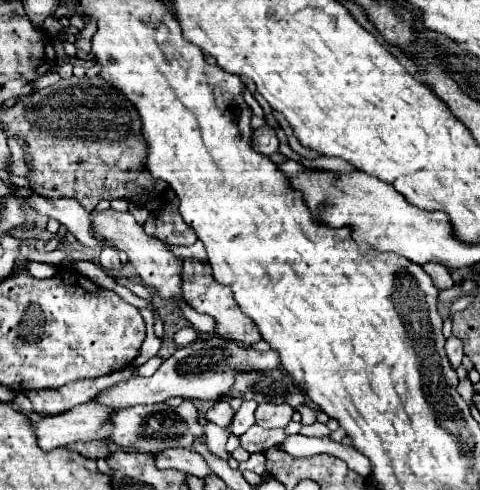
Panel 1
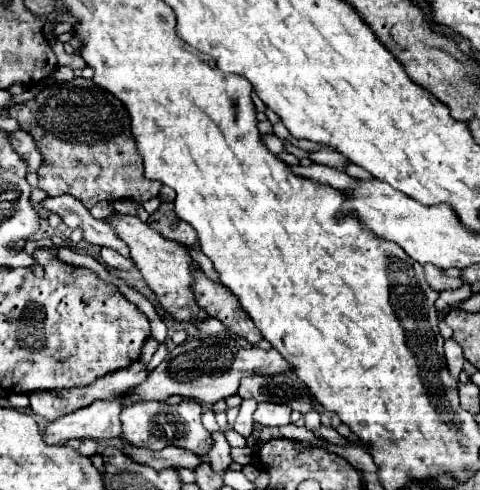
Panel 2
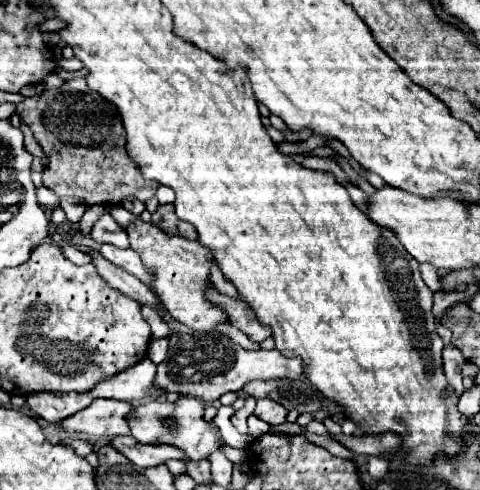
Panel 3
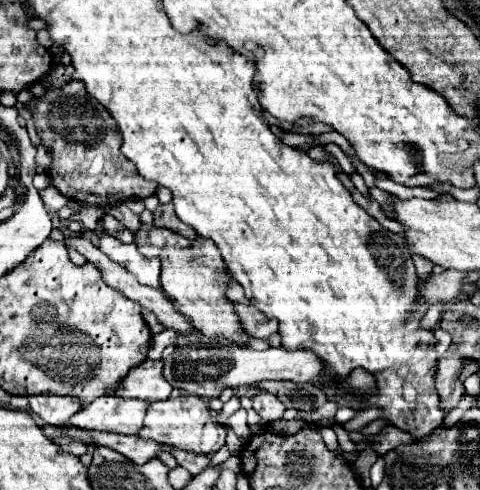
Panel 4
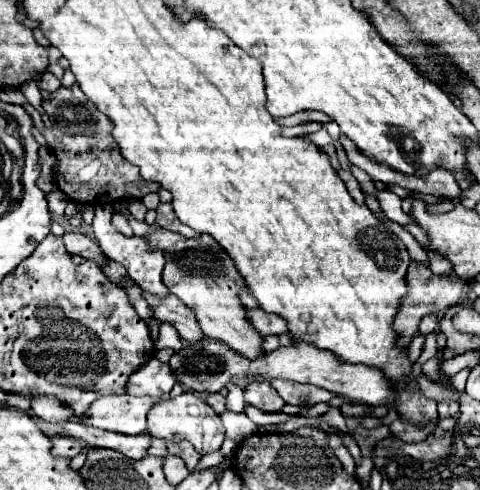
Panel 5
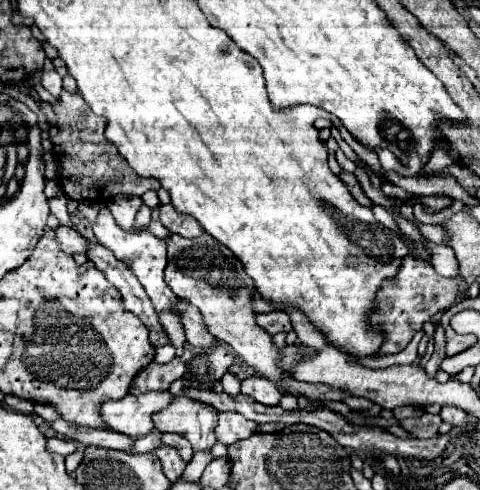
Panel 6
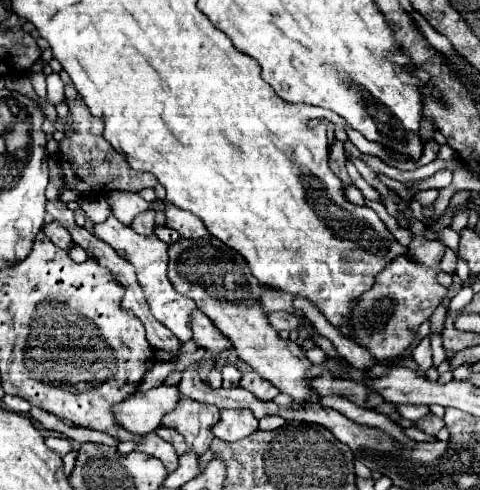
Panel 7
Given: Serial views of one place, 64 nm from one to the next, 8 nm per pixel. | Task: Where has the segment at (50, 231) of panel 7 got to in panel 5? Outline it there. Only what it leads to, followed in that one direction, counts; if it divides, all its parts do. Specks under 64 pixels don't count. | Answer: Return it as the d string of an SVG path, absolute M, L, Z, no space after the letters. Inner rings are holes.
M66 232L62 236L62 240L64 240L64 246L70 254L80 254L84 258L96 260L100 266L104 264L104 254L102 254L100 246L94 240L90 240L88 236L78 234L78 232Z

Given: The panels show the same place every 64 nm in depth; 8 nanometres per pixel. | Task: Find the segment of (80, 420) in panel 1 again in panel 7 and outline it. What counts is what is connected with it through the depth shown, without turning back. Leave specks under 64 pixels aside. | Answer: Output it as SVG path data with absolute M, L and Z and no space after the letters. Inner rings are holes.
M156 386L146 392L136 392L116 406L116 420L130 432L146 434L162 424L162 418L176 408L182 394L178 386Z

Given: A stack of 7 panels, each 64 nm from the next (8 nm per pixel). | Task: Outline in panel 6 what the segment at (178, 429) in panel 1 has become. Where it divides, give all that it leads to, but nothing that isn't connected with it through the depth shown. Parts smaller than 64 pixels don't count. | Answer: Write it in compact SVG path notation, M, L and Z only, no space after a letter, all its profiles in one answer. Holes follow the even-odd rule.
M176 396L172 408L164 408L164 412L156 414L156 430L176 432L184 436L194 450L210 452L210 448L216 444L216 416L216 408L188 396Z

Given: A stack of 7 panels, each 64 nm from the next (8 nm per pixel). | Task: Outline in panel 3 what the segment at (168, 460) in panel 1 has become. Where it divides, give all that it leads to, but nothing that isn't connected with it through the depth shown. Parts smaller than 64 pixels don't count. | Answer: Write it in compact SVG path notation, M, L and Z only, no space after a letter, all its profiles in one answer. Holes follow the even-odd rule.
M116 436L110 440L110 446L122 452L132 464L140 468L164 464L168 458L176 458L176 460L186 458L184 452L180 452L178 448L172 448L168 444L142 444L136 442L132 436Z

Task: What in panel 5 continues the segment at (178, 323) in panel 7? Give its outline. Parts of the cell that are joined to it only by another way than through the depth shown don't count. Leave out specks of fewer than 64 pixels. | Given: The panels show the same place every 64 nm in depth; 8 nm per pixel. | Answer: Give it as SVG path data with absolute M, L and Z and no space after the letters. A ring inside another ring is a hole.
M104 204L104 206L96 206L96 216L94 216L94 222L92 222L92 228L94 228L94 236L96 236L96 242L100 244L102 252L116 260L118 264L122 264L126 270L128 270L128 276L132 280L136 280L144 292L152 294L154 298L158 300L164 300L168 296L168 288L164 288L164 282L162 282L162 270L164 270L164 264L166 264L166 258L164 258L164 252L160 250L150 250L148 248L148 242L144 236L124 236L120 234L114 226L112 226L112 206L110 204ZM162 322L160 324L160 336L158 336L158 342L154 346L156 346L156 350L160 350L160 348L180 350L182 348L182 338L170 322Z

